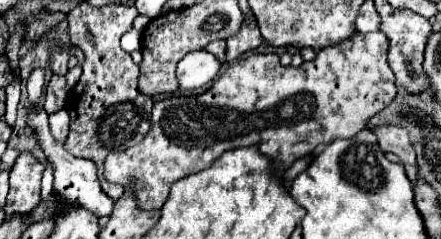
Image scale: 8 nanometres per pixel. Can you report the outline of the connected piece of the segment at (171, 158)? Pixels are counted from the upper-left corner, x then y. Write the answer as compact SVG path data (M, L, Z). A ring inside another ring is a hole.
M382 32L354 34L354 38L348 38L346 42L320 50L316 60L304 62L298 68L280 66L276 54L250 54L248 58L230 64L204 94L190 98L174 96L156 102L152 110L152 128L146 138L124 152L110 152L104 162L104 178L134 192L140 210L160 210L172 182L206 170L226 150L256 144L258 150L272 160L274 174L280 174L290 168L294 160L310 156L316 148L328 146L336 138L352 138L366 128L366 122L374 114L394 100L394 72L386 62L386 54L388 42Z

